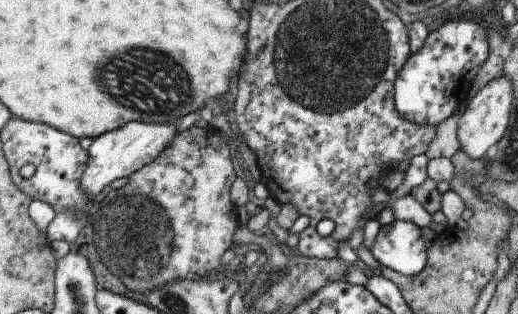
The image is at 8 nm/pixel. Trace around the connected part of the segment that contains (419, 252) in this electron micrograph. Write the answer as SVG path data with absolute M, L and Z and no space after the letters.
M395 219L381 226L368 250L381 266L392 268L402 275L417 275L428 261L421 229L409 220Z

